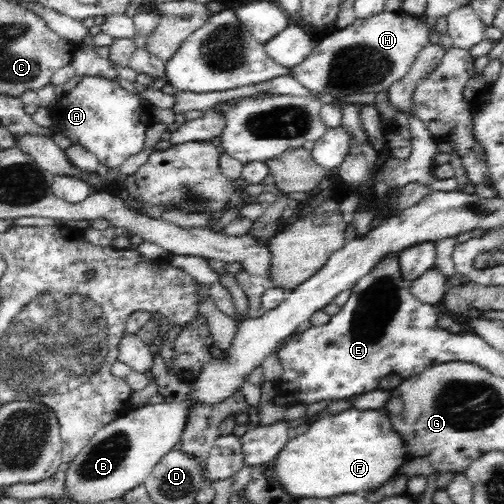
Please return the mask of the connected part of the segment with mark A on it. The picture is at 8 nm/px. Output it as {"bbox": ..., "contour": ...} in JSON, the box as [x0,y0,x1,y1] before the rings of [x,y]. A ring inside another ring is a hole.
{"bbox":[52,76,151,169],"contour":[[[84,76],[70,94],[63,96],[52,108],[53,128],[97,157],[109,169],[120,167],[130,156],[140,153],[145,144],[151,118],[146,118],[145,102],[139,94],[120,81],[103,76]]]}

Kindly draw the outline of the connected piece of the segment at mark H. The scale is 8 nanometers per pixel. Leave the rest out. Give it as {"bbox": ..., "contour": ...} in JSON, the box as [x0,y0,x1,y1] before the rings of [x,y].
{"bbox":[288,10,429,98],"contour":[[[400,10],[382,11],[364,20],[356,19],[351,25],[319,39],[312,52],[289,69],[288,74],[312,93],[330,94],[334,98],[362,93],[378,95],[388,91],[389,86],[410,70],[429,40],[426,18],[416,19]]]}

